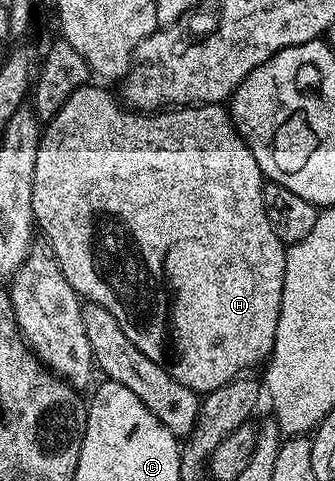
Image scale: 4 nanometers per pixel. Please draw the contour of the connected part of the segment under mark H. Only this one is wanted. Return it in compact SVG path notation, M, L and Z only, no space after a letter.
M88 83L82 85L77 91L73 91L73 95L69 95L69 99L61 107L61 111L57 111L57 115L53 115L53 119L46 122L45 128L42 130L39 146L37 147L37 168L33 171L33 215L35 216L35 224L41 230L41 233L43 229L44 234L42 233L42 236L47 244L50 245L53 255L65 275L65 279L69 279L69 287L73 287L73 291L78 293L80 298L87 301L96 301L101 307L105 307L105 311L109 311L109 315L113 315L113 319L117 319L117 323L121 323L121 331L125 331L125 335L129 335L129 343L133 343L145 355L149 355L149 359L165 363L165 368L171 372L173 379L177 379L185 387L194 389L200 395L209 394L217 387L229 383L235 377L251 371L254 365L262 366L273 351L273 343L277 335L277 319L281 311L281 295L283 294L283 284L285 283L287 249L283 241L277 239L273 227L269 227L269 215L265 215L265 203L263 202L265 178L263 172L261 167L257 167L257 159L253 159L253 151L249 151L245 139L241 139L241 135L235 130L235 125L231 122L230 112L222 104L168 107L162 111L155 112L134 111L120 104L117 97L117 102L115 102L115 97L109 90L102 89L101 86L95 84Z

